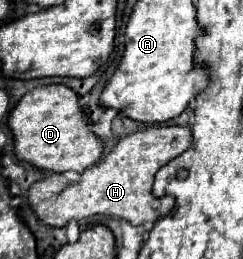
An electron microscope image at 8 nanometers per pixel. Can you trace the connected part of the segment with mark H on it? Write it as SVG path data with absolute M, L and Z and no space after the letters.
M149 126L145 130L133 132L121 138L115 144L115 148L105 158L99 160L99 164L93 164L85 172L47 174L39 182L35 182L29 190L29 204L37 212L37 216L49 226L65 226L71 220L81 220L95 214L117 216L135 226L145 224L145 222L157 222L159 218L167 216L173 210L173 198L155 198L151 192L153 178L161 166L165 166L169 160L183 154L191 146L191 140L193 140L193 132L189 126Z

